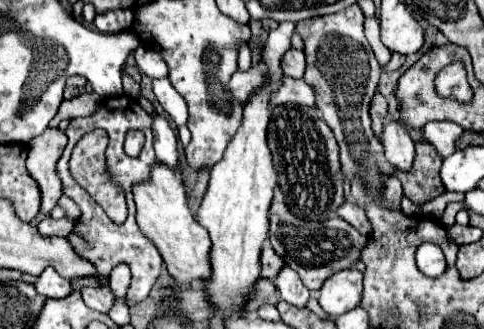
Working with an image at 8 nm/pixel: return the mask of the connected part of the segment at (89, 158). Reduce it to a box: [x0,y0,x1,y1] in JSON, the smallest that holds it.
[69,130,127,224]

